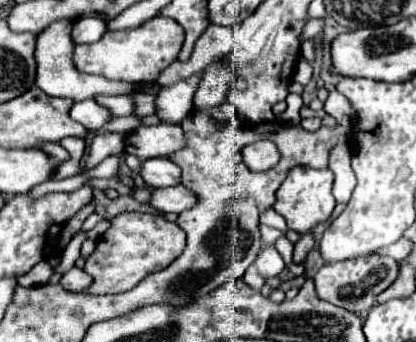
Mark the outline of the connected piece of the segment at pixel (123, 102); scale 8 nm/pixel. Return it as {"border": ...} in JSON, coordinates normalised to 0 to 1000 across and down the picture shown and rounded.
{"border":[[[231,281],[231,298],[255,310],[274,339],[313,339],[322,322],[313,281]]]}

